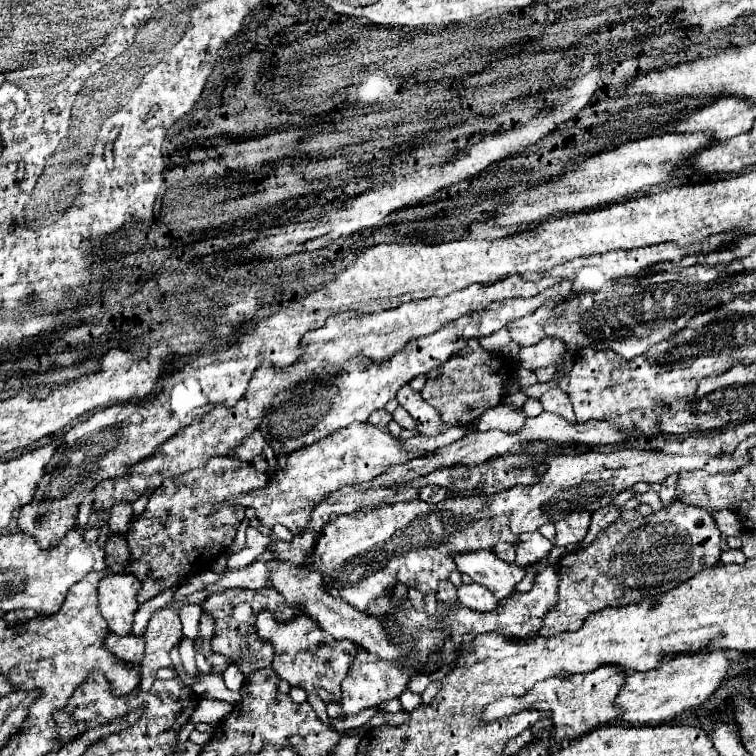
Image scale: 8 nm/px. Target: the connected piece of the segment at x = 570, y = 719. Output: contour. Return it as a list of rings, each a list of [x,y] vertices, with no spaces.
[[[605,664],[599,666],[593,672],[587,674],[573,674],[569,680],[563,678],[549,678],[547,682],[537,682],[527,694],[523,696],[507,696],[507,698],[499,698],[493,704],[489,704],[483,710],[481,722],[493,722],[499,718],[507,718],[511,714],[523,712],[523,710],[545,710],[551,714],[551,736],[557,742],[563,742],[565,738],[579,738],[603,724],[615,722],[621,714],[619,708],[613,706],[613,700],[617,696],[617,692],[623,688],[627,678],[627,672],[619,672],[615,666]]]

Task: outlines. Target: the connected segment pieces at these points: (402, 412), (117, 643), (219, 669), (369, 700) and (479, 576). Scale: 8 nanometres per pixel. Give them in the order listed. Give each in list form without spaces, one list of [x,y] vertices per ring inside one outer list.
[[[399,406],[399,408],[393,412],[393,420],[399,422],[405,430],[415,430],[415,426],[413,426],[413,418],[411,418],[411,414],[409,414],[403,406]]]
[[[111,634],[107,638],[105,646],[119,660],[133,662],[133,664],[139,664],[141,658],[143,658],[143,654],[145,654],[145,638],[143,636],[135,636],[135,634],[129,634],[129,636],[123,636],[123,638]]]
[[[211,652],[211,654],[207,656],[207,662],[211,664],[211,672],[215,672],[215,674],[223,674],[227,666],[235,664],[233,658],[227,658],[227,656],[219,654],[219,652]]]
[[[357,648],[357,656],[341,684],[341,688],[343,688],[341,708],[343,708],[345,716],[353,716],[353,714],[361,712],[363,708],[371,708],[371,706],[377,706],[391,698],[401,696],[407,690],[411,676],[415,676],[415,674],[429,674],[429,666],[415,668],[415,670],[403,670],[403,666],[395,666],[395,662],[383,662],[381,658],[375,658],[373,654],[367,654],[367,650]]]
[[[489,550],[453,552],[453,560],[463,574],[469,574],[477,584],[489,588],[497,600],[511,596],[515,584],[523,580],[523,566],[505,562]]]

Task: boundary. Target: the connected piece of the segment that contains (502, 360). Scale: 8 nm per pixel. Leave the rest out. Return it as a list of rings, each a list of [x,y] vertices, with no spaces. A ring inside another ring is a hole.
[[[471,340],[463,350],[459,350],[459,354],[453,354],[449,362],[429,372],[421,396],[441,414],[449,426],[469,426],[477,422],[485,410],[499,404],[503,396],[503,382],[507,384],[511,376],[513,364],[503,354],[489,352],[479,346],[479,340]]]

